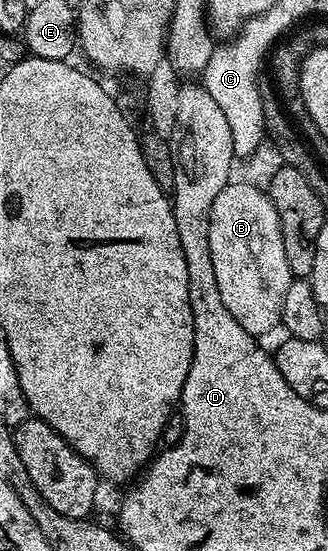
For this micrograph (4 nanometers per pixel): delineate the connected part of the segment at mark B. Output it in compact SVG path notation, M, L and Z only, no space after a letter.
M240 182L229 183L219 198L215 198L215 206L211 206L209 241L215 282L219 282L219 298L223 298L223 306L227 306L231 318L258 338L278 331L283 297L295 277L287 266L279 214L268 191Z

